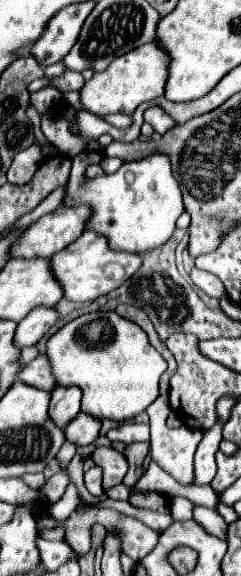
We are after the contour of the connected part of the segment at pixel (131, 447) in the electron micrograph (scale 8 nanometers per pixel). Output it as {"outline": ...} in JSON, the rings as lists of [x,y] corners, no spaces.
{"outline":[[[113,442],[111,444],[115,450],[119,450],[121,454],[125,454],[127,462],[129,462],[129,472],[123,480],[123,484],[133,486],[139,478],[141,478],[141,464],[149,452],[149,444],[147,442],[137,442],[137,444],[123,444],[123,442]]]}

